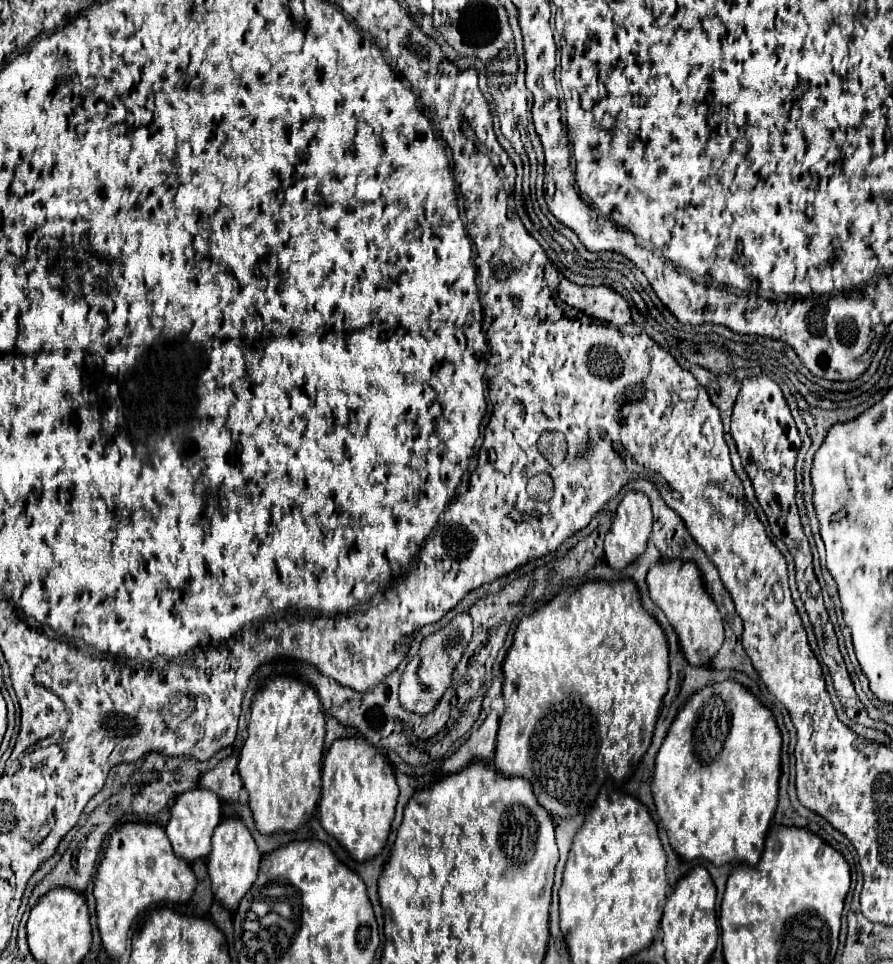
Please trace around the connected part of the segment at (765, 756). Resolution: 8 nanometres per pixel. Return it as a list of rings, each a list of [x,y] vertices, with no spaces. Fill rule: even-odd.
[[[734,680],[710,684],[684,704],[656,754],[652,778],[652,796],[658,816],[668,834],[670,846],[682,860],[690,862],[694,858],[704,858],[714,866],[730,862],[754,866],[760,860],[768,826],[778,804],[780,750],[782,738],[774,714]]]

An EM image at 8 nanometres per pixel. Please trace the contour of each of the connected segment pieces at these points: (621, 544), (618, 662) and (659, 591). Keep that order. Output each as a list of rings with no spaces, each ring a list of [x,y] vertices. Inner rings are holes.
[[[628,492],[616,510],[610,532],[606,534],[606,542],[604,542],[606,564],[612,570],[622,570],[628,564],[632,564],[638,556],[644,554],[650,530],[652,530],[652,510],[650,510],[648,496],[644,496],[642,492]]]
[[[630,578],[618,580],[618,582],[602,582],[602,580],[594,580],[594,582],[586,582],[584,586],[576,588],[576,590],[564,590],[560,592],[552,602],[548,602],[546,606],[542,606],[540,610],[536,610],[532,616],[526,616],[514,634],[514,642],[506,654],[504,660],[504,704],[506,704],[506,712],[500,718],[500,728],[498,728],[498,742],[496,742],[496,770],[500,770],[500,774],[504,776],[520,776],[526,778],[530,782],[534,782],[534,792],[538,798],[538,804],[544,806],[550,814],[554,816],[562,816],[562,818],[570,818],[574,814],[580,814],[584,810],[588,810],[600,788],[604,786],[604,782],[608,778],[622,782],[626,778],[632,776],[632,772],[636,770],[638,762],[642,760],[644,752],[650,746],[652,740],[652,732],[654,732],[654,724],[658,718],[658,710],[662,704],[662,698],[668,690],[668,644],[666,644],[666,636],[662,632],[662,628],[656,624],[656,620],[642,608],[640,604],[640,596],[636,592],[636,584],[632,584]]]
[[[660,560],[648,572],[648,592],[676,630],[686,660],[692,666],[708,666],[724,642],[724,626],[716,604],[712,604],[712,596],[708,596],[702,584],[696,564],[688,560]]]

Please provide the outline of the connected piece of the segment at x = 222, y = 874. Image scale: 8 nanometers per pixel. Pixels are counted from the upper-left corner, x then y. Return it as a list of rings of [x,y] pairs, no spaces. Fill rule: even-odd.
[[[224,818],[212,836],[212,852],[208,856],[208,874],[212,880],[212,892],[214,898],[230,912],[234,912],[244,898],[244,894],[250,890],[258,876],[260,868],[260,850],[248,832],[246,824],[240,818]]]

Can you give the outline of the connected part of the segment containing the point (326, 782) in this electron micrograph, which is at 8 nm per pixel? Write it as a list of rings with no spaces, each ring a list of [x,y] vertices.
[[[340,738],[330,746],[322,764],[322,798],[318,806],[320,822],[356,862],[370,860],[384,848],[396,800],[398,786],[394,768],[382,752],[364,738]]]

